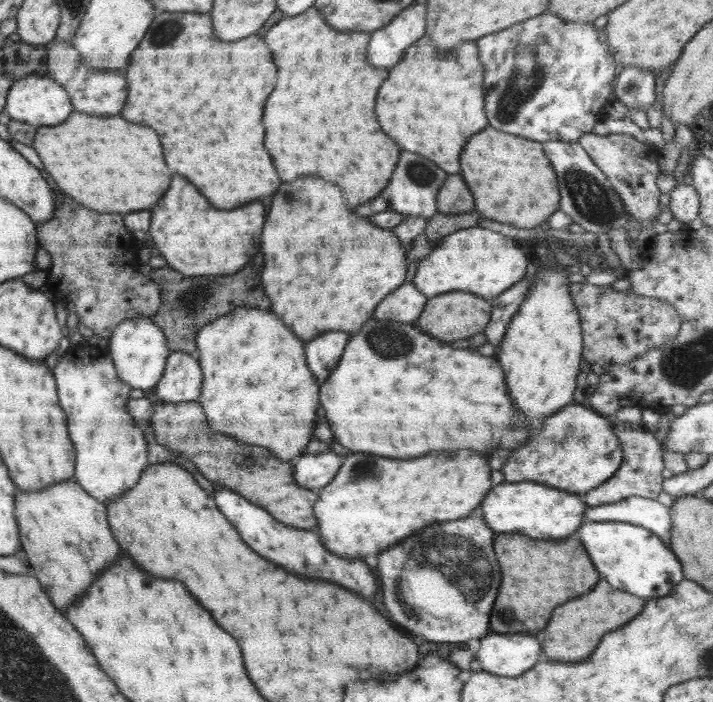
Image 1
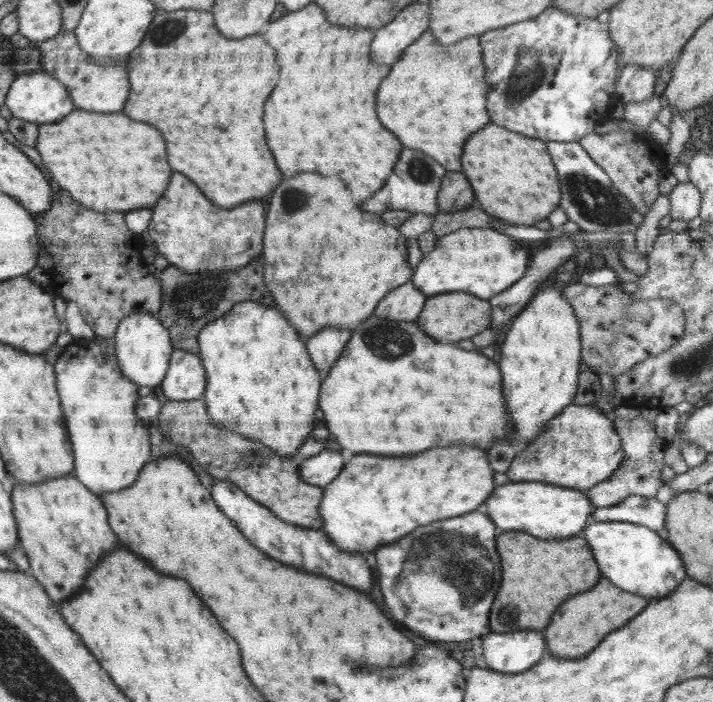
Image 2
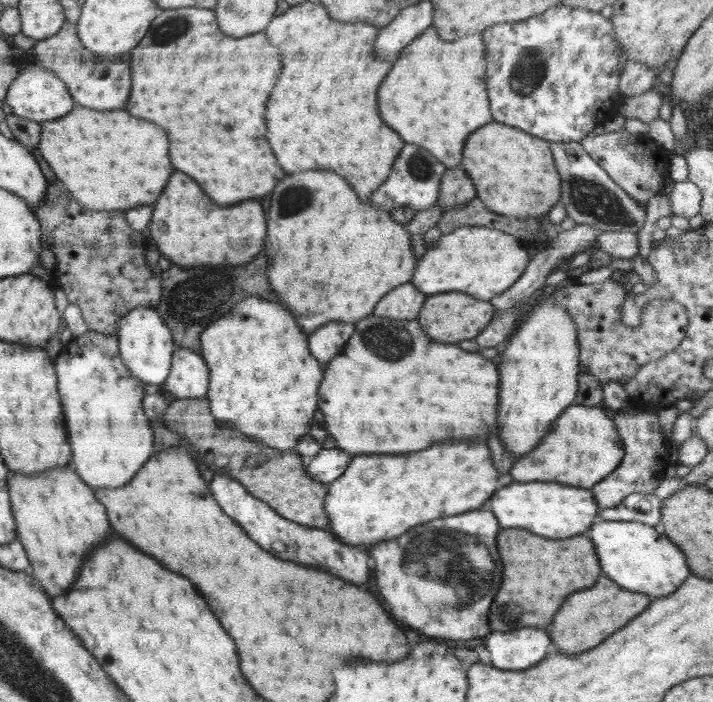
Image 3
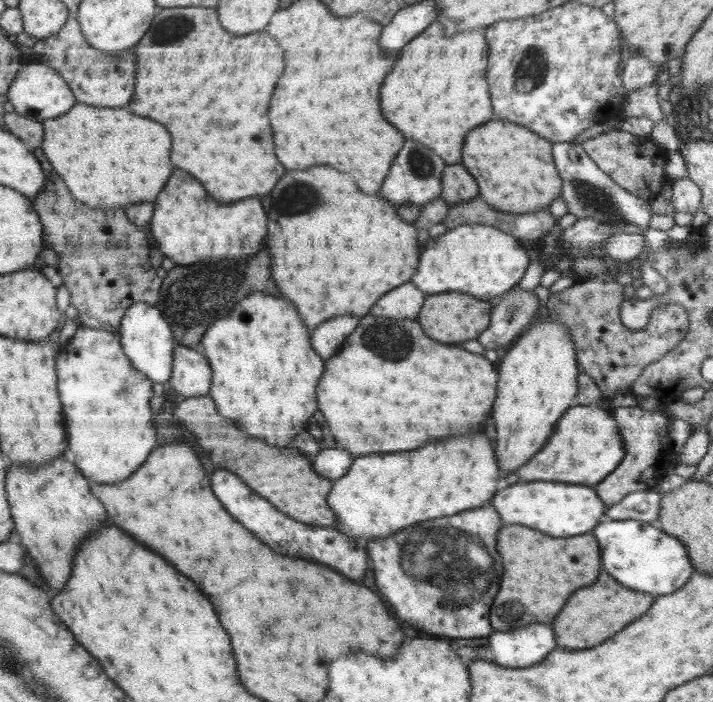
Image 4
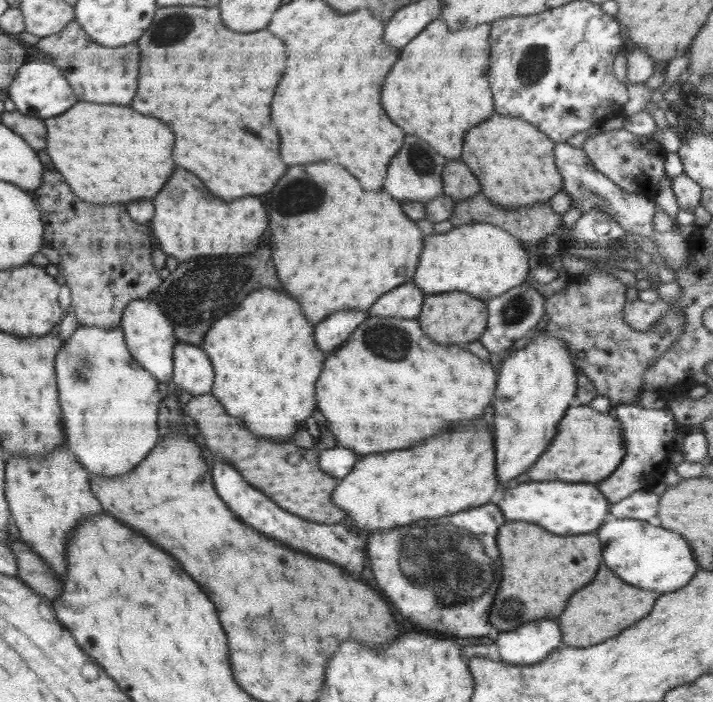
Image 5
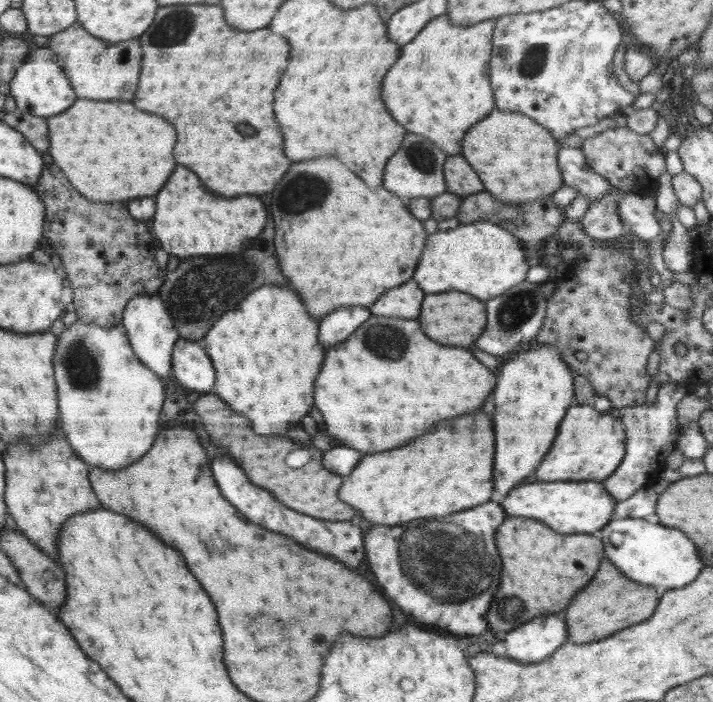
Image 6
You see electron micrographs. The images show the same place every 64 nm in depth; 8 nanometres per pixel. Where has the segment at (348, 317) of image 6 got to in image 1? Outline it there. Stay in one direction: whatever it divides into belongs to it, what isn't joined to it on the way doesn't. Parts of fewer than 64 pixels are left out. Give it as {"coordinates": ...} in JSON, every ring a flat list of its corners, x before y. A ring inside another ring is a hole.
{"coordinates":[[326,332,306,344,308,368,314,372,318,383,322,384,336,368,348,340,350,336,346,332]]}

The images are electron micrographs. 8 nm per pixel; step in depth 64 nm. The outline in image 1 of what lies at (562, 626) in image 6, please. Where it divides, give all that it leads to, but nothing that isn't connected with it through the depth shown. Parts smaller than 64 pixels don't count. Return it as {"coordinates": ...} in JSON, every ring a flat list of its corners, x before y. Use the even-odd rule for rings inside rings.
{"coordinates":[[489,632,480,639,480,649,475,653,478,666,474,670,490,672,493,675,513,677,530,670,541,659,542,644,536,636,528,634,498,634]]}

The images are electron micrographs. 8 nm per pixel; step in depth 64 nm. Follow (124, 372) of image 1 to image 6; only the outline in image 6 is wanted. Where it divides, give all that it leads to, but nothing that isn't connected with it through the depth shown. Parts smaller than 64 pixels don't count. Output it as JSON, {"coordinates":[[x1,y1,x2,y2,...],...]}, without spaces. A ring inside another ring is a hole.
{"coordinates":[[158,294,136,295,127,302,123,310,123,319,121,325,124,327,132,351,136,357,144,363,153,372,156,372,160,378,172,377,172,351,174,345,180,338,178,329,174,326,172,315,164,307,162,299]]}

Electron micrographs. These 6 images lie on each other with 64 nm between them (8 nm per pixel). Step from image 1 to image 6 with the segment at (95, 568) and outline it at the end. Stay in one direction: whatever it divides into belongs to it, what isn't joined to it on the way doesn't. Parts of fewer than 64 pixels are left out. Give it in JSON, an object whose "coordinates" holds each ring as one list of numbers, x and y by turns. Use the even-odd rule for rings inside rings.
{"coordinates":[[60,428,56,433,50,433,46,443,38,443,38,445,8,443,6,446,8,446,4,450,4,460,8,460,6,498,12,518,14,518,18,530,23,531,32,543,36,543,44,553,48,553,56,563,59,563,58,535,60,535,60,529,64,523,72,515,100,506,98,497,94,494,89,481,90,466,88,463,84,464,84,460,80,460,76,456,76,451,72,449]]}

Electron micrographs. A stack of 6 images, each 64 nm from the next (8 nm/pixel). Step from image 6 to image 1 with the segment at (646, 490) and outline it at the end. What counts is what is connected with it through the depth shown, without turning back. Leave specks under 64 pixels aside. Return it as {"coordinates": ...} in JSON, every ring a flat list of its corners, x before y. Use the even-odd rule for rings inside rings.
{"coordinates":[[629,496,620,502,587,506,584,512,585,522,622,521,642,526,660,538,664,538,670,527,672,518,666,505,642,496]]}

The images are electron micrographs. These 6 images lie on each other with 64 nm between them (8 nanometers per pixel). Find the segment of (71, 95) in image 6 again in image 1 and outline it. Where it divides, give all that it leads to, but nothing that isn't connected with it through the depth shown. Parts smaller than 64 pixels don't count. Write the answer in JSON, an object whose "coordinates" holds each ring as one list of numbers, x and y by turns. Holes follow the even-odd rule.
{"coordinates":[[28,75,13,81,8,91,4,111,11,120,24,122,34,126,37,130,44,126,57,126,64,123,75,111,70,98,62,85,46,75]]}

